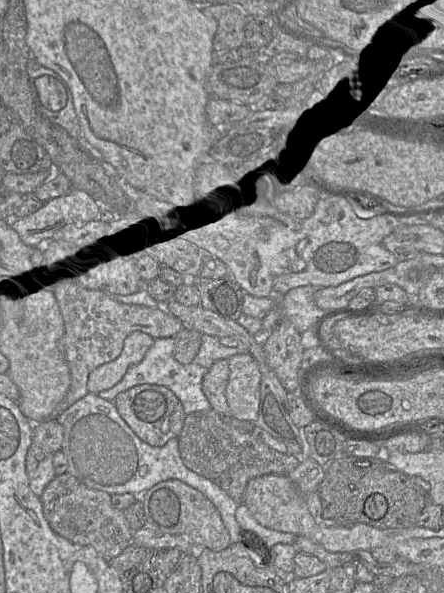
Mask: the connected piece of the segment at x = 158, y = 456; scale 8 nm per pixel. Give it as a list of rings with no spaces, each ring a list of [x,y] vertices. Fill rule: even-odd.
[[[88,393],[76,401],[69,408],[56,417],[63,427],[63,443],[61,451],[68,461],[67,472],[76,477],[87,487],[101,490],[111,494],[146,492],[159,482],[178,479],[200,491],[216,507],[227,528],[231,543],[237,543],[241,539],[242,528],[239,526],[235,513],[239,503],[233,500],[224,490],[209,479],[187,468],[179,453],[178,438],[174,437],[163,446],[151,446],[142,441],[119,415],[113,402],[105,400],[96,394]]]

